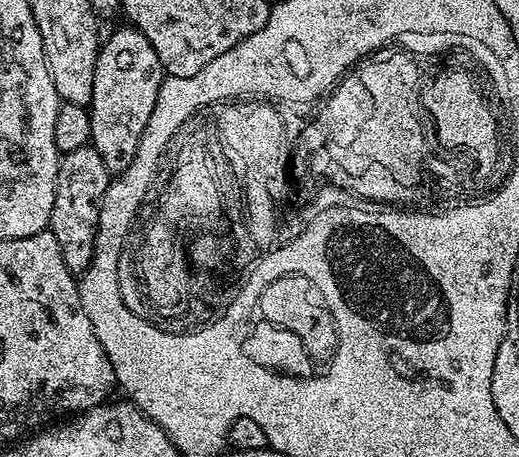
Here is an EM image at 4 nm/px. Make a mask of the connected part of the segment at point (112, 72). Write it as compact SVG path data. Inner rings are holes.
M125 24L122 30L115 31L106 42L104 39L100 43L95 60L93 95L87 109L91 116L91 144L111 172L126 170L135 158L143 128L147 128L147 120L151 120L151 112L155 112L155 100L159 96L161 82L166 77L164 68L159 64L159 56L151 46L151 40L147 40L147 36L143 36L143 32L132 25Z

